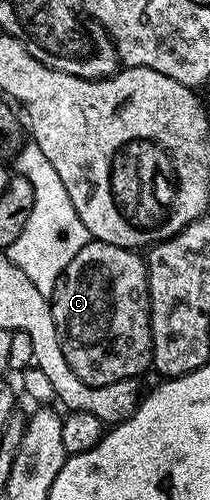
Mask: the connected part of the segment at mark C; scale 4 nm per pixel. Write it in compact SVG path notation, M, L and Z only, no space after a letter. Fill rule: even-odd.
M90 239L63 270L51 303L63 358L67 358L71 370L75 370L85 384L103 388L111 382L132 380L140 377L140 372L150 371L153 339L149 321L149 271L145 269L145 260L140 251Z

